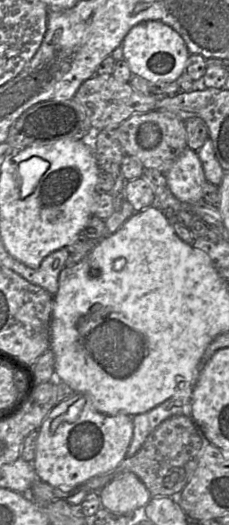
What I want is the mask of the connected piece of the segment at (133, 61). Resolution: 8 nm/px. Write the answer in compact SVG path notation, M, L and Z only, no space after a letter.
M157 20L141 22L133 26L122 42L124 59L131 73L149 82L173 82L185 72L190 53L181 35L165 23Z

